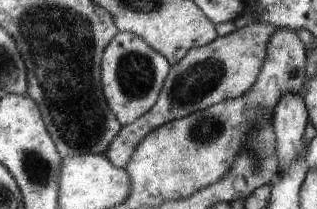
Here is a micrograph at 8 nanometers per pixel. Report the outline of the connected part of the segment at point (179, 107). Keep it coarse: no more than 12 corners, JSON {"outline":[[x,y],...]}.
{"outline":[[278,28],[194,47],[106,158],[125,169],[152,130],[249,93]]}

